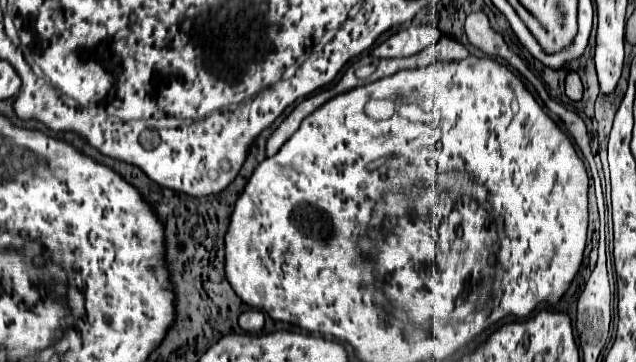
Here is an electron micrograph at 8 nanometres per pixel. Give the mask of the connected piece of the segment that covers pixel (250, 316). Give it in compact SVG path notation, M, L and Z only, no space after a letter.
M256 309L242 313L240 327L244 327L244 331L262 331L264 329L264 313L256 311Z

